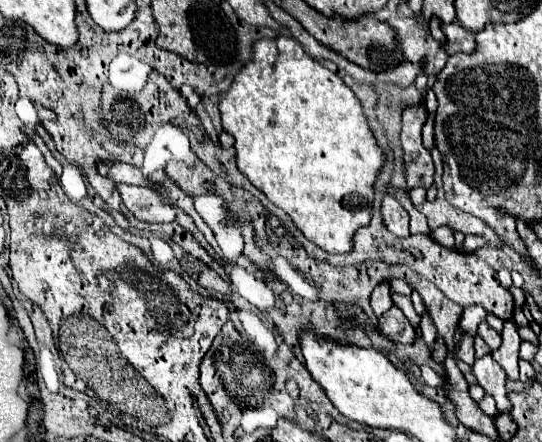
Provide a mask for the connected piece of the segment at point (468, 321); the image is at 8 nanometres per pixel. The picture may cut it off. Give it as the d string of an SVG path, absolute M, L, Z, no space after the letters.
M473 304L473 306L467 306L467 308L463 310L463 316L461 316L459 326L461 326L465 332L469 332L471 336L475 336L479 322L483 322L485 318L487 318L487 310L485 310L481 304Z

